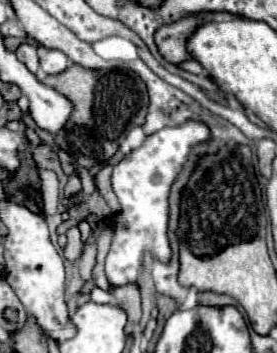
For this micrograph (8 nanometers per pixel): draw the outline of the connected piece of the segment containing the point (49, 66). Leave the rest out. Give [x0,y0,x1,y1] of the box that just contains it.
[41,49,69,75]

